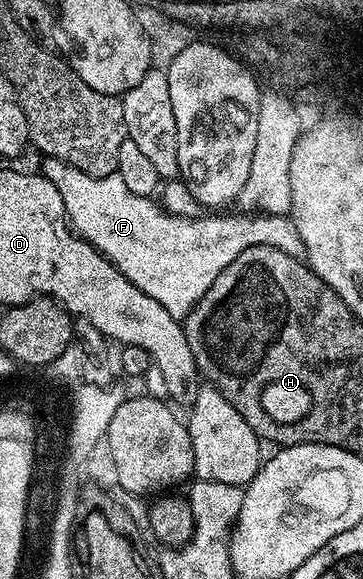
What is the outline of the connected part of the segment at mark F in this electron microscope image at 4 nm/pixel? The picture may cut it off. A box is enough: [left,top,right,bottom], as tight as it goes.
[40,157,305,321]

